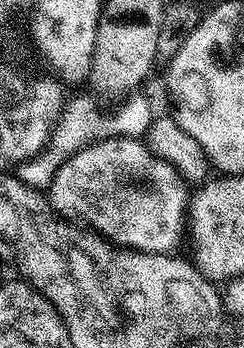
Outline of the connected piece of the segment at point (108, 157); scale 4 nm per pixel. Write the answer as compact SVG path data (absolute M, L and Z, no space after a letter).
M136 137L134 139L106 139L105 141L101 141L100 143L94 143L93 145L89 145L88 147L82 147L82 149L79 150L79 152L77 152L75 155L70 155L68 159L63 160L61 169L57 169L57 173L51 179L51 185L49 188L49 206L56 215L62 217L64 220L78 221L80 224L88 223L88 225L91 226L93 230L95 230L92 232L94 232L96 236L102 237L104 240L106 240L108 244L114 245L116 248L126 249L128 251L143 251L147 255L169 255L176 250L176 248L174 247L182 241L183 229L185 233L185 228L188 226L189 223L189 191L187 193L187 190L189 190L189 184L187 180L179 176L179 174L177 173L177 169L173 169L173 165L169 165L169 161L165 161L161 157L157 157L154 153L152 153L150 147L147 146L146 142L144 142L142 138Z

